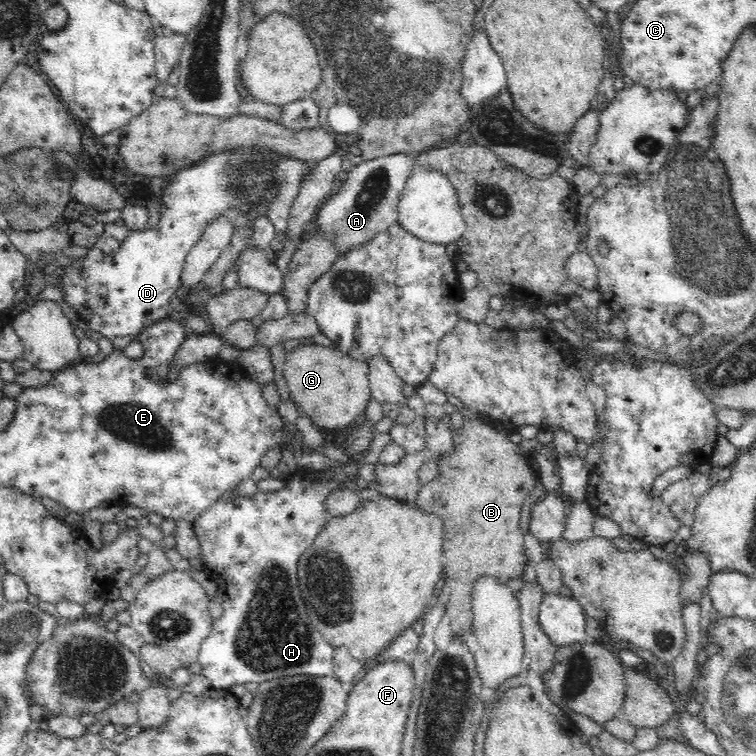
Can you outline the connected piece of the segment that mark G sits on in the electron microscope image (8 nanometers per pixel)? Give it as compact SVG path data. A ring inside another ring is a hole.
M301 345L287 351L283 376L293 399L315 425L324 428L349 427L368 406L371 398L369 364L342 353L336 347Z

